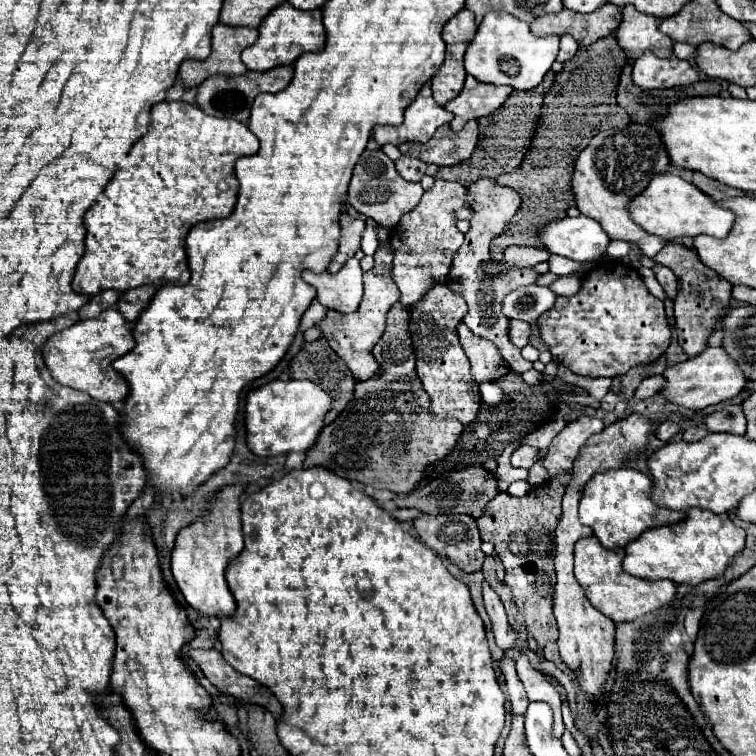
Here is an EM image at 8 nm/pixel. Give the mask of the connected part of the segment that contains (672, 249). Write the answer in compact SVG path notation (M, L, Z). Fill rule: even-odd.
M683 245L665 247L663 251L659 251L659 255L655 255L655 261L669 267L679 281L679 291L677 291L677 297L673 301L675 329L677 329L681 349L685 351L685 355L689 359L693 359L707 349L707 341L709 341L711 333L715 331L715 325L719 321L723 321L723 317L729 311L731 283L727 279L723 279L721 275L717 275L713 269L705 267L699 261L697 253L683 247Z

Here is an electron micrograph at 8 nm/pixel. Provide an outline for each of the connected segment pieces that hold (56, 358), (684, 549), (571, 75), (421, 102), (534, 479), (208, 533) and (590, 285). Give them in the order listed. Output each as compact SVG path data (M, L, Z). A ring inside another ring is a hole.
M109 307L99 317L89 321L77 321L75 325L49 337L43 347L43 359L53 379L61 385L89 393L97 401L115 403L125 399L129 387L125 379L111 367L111 363L129 353L133 345L135 341L131 335L131 327L123 319L123 315L119 315L117 309Z
M687 509L687 523L683 527L661 527L659 531L647 531L643 539L635 539L635 543L629 543L625 547L625 559L623 569L629 575L643 577L643 579L671 579L677 585L699 585L709 579L717 579L725 573L727 565L733 561L737 553L745 549L745 531L737 527L727 513L713 513L709 509Z
M615 35L603 37L591 47L579 47L577 55L563 63L563 71L555 75L555 83L545 95L541 121L535 131L529 155L523 159L517 171L505 173L497 179L497 183L515 187L515 191L523 195L523 203L515 213L513 223L507 225L507 231L501 237L493 239L493 261L501 261L503 251L511 245L533 245L533 231L547 227L549 221L567 217L567 209L575 205L571 177L579 153L597 133L631 123L627 111L615 101L619 75L625 63L629 63L629 57L619 47Z
M425 85L419 91L419 95L411 101L411 105L405 109L403 123L397 127L377 125L373 129L373 139L379 145L385 145L385 143L401 145L407 141L425 143L433 137L437 127L441 127L443 123L449 123L451 119L453 119L453 115L435 103L433 95L431 95L431 87Z
M543 457L529 469L529 485L533 485L533 487L537 487L539 483L545 483L549 479L549 473L547 473L547 469L543 467Z
M231 485L221 489L215 501L207 507L203 519L193 521L189 527L181 529L171 555L171 571L181 589L185 601L201 615L207 617L231 617L235 613L235 599L227 587L225 571L227 565L243 551L243 533L237 499L241 495L241 485Z
M621 261L597 263L573 297L557 297L555 307L537 321L549 351L577 375L617 377L637 363L651 363L665 353L671 329L665 319L663 301L653 297L639 273Z

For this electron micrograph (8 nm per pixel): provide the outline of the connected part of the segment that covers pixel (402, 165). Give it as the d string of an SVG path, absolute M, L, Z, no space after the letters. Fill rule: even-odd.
M401 157L395 161L395 167L397 167L399 175L403 175L407 181L421 181L421 177L425 175L427 163L423 163L421 159L415 159L415 157Z

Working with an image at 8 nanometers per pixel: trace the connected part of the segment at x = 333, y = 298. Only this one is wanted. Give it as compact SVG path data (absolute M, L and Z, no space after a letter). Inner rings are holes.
M351 257L339 273L313 273L303 271L303 279L317 289L317 299L327 309L335 309L341 313L353 313L363 295L363 281L361 281L361 267L355 257Z

